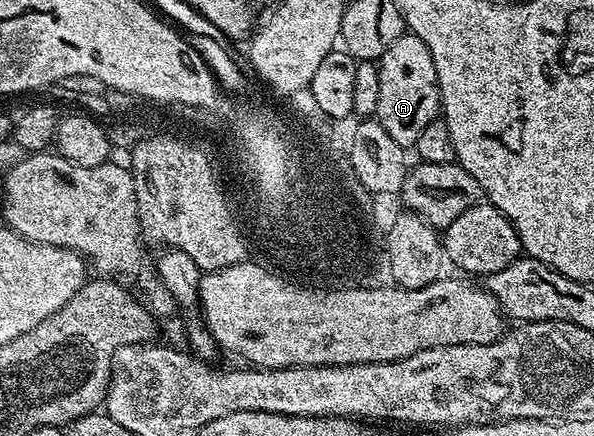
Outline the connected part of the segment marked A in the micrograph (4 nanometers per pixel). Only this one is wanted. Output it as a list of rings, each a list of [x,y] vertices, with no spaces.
[[[407,31],[384,49],[377,66],[375,119],[400,148],[412,148],[427,124],[438,118],[441,109],[431,52],[419,36]]]

